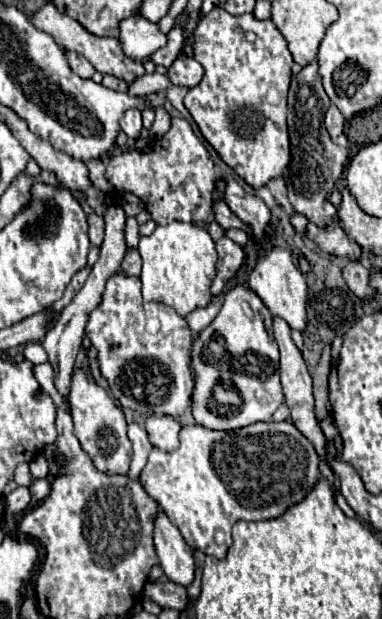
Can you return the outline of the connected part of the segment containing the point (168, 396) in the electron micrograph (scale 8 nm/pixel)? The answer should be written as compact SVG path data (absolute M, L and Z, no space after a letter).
M116 274L108 280L102 304L90 314L86 324L86 336L92 346L98 350L98 366L102 376L108 380L112 396L120 402L120 406L138 410L142 414L168 414L180 416L190 406L190 394L194 388L190 374L190 346L192 346L192 330L188 322L178 316L170 306L144 302L140 294L140 280Z

